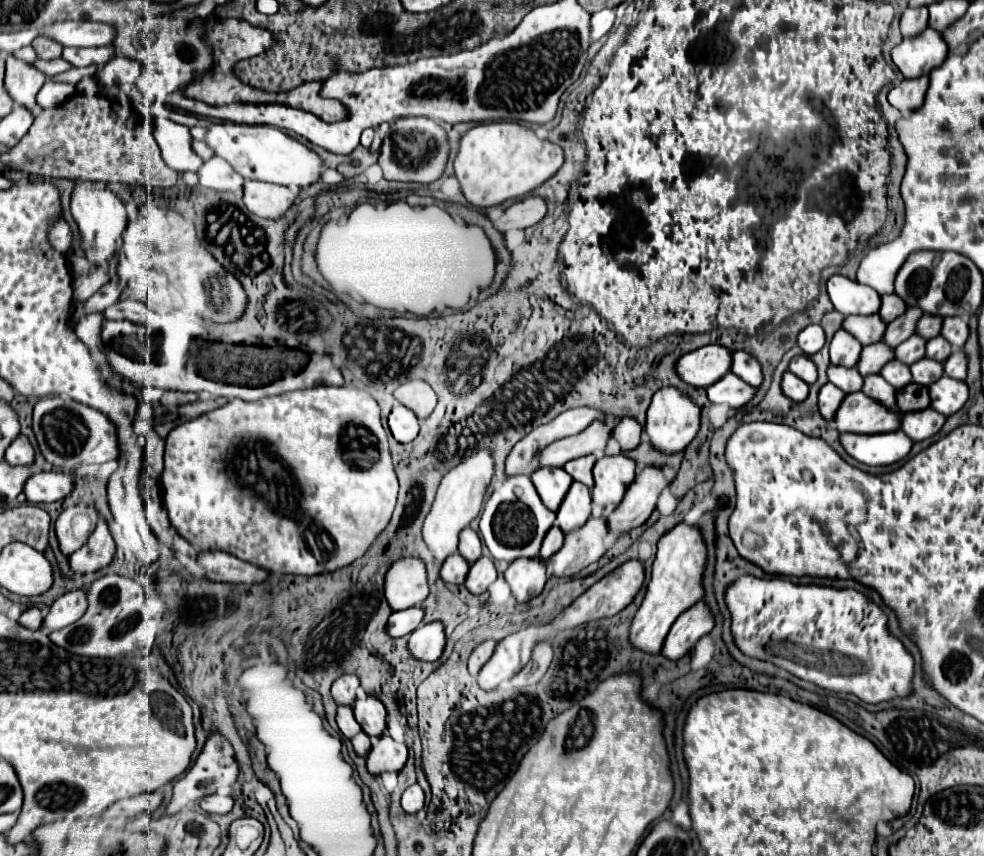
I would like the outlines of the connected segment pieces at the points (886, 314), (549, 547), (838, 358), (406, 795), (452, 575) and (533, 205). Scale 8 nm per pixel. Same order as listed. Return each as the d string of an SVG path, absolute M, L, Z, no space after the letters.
M893 293L893 295L883 295L883 297L881 297L879 315L881 315L881 319L883 319L885 323L891 323L893 319L901 317L905 311L907 311L905 303L903 303L895 293Z
M553 525L553 529L549 529L549 533L543 539L539 559L547 561L549 555L553 555L553 553L557 553L561 549L561 545L563 545L563 533L561 533L561 529L557 525Z
M839 329L835 333L835 337L831 339L831 345L829 345L831 363L833 365L843 365L843 367L855 367L861 349L863 349L861 343L853 335Z
M415 783L415 785L411 785L411 787L407 787L407 789L403 791L401 807L403 807L403 809L423 809L423 801L425 801L423 789Z
M455 553L453 557L447 557L447 561L443 563L441 579L447 581L447 583L461 585L467 577L467 571L469 571L469 563L459 553Z
M525 197L523 201L513 203L505 213L493 223L499 233L507 233L511 229L527 229L539 223L547 213L547 205L541 197Z

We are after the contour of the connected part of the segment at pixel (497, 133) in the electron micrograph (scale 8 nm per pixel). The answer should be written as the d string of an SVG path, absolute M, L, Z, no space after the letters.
M507 121L505 123L481 123L481 125L471 127L461 137L459 151L453 161L455 177L461 183L461 191L463 191L465 199L473 207L481 207L481 209L501 205L507 199L517 199L517 197L531 193L541 183L545 183L561 165L563 165L563 151L559 149L559 145L555 145L551 141L541 141L527 127L523 127L519 123L507 123Z

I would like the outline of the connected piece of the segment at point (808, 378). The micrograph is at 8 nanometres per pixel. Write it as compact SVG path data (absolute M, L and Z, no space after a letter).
M807 355L793 357L791 363L789 363L789 371L795 373L799 379L803 379L807 385L815 383L815 379L817 379L817 367Z

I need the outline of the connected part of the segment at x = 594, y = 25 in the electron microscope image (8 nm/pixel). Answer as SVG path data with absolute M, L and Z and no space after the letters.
M603 9L599 13L591 15L591 41L601 39L609 29L613 27L615 21L615 11L613 9Z

